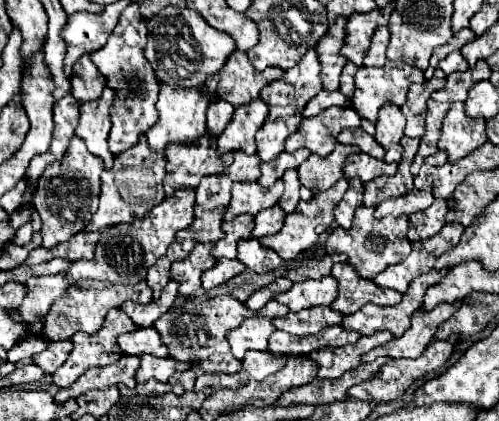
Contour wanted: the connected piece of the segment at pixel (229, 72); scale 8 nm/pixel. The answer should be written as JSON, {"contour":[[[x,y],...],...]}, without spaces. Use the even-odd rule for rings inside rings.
{"contour":[[[233,51],[227,59],[227,65],[223,65],[221,69],[217,97],[229,101],[233,107],[239,107],[259,97],[261,87],[279,77],[283,77],[283,71],[279,67],[257,71],[245,53]]]}

